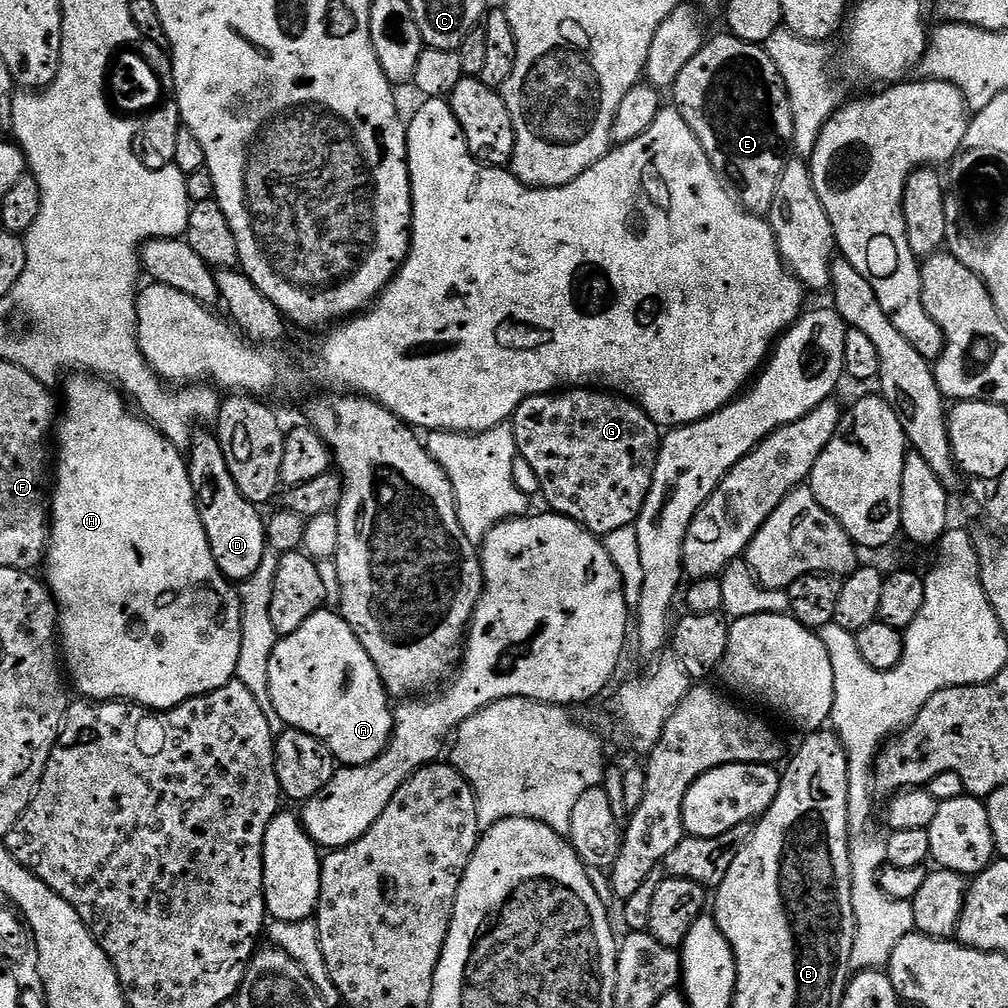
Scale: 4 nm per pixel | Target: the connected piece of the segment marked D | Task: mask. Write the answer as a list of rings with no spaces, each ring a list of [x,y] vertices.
[[[197,431],[186,449],[190,482],[218,570],[222,570],[229,582],[241,582],[250,578],[262,565],[263,550],[268,546],[264,529],[266,520],[263,515],[260,517],[261,509],[251,504],[242,490],[238,490],[238,482],[234,482],[234,474],[230,474],[226,454],[220,445],[220,437],[215,431],[204,431]]]

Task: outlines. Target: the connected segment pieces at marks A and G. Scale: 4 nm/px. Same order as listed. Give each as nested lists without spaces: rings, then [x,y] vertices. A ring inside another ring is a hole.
[[[318,611],[310,618],[306,618],[306,622],[302,622],[302,626],[298,626],[298,630],[294,630],[294,634],[279,637],[276,648],[273,653],[270,654],[269,692],[273,700],[274,710],[278,711],[280,717],[282,717],[282,721],[287,724],[287,727],[297,728],[321,740],[321,742],[330,749],[332,755],[336,757],[341,765],[357,768],[363,764],[369,764],[370,762],[374,762],[374,758],[378,758],[378,754],[382,754],[388,749],[388,743],[392,737],[392,725],[394,723],[394,708],[391,703],[388,705],[388,696],[390,697],[389,689],[385,688],[382,678],[370,658],[370,654],[366,654],[362,642],[358,642],[354,630],[344,621],[344,617],[340,615],[339,611]]]
[[[560,390],[555,394],[528,396],[526,402],[510,421],[516,435],[516,451],[519,459],[530,462],[534,474],[538,474],[540,492],[548,499],[551,511],[569,516],[589,532],[603,538],[622,526],[633,526],[642,514],[646,494],[656,469],[660,453],[661,429],[645,414],[639,404],[608,390]]]

